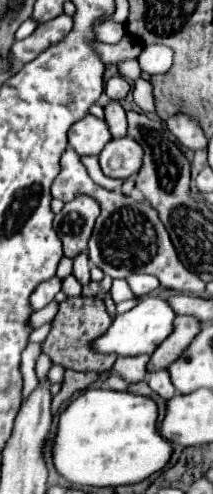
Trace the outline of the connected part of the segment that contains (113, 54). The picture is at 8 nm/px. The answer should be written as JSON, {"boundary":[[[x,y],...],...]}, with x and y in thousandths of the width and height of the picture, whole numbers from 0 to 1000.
{"boundary":[[[582,73],[554,89],[535,93],[507,93],[507,89],[479,89],[479,85],[451,85],[441,89],[451,105],[469,109],[479,126],[488,130],[563,130],[582,121],[648,121],[657,105],[667,105],[667,89],[648,89],[620,73]]]}

